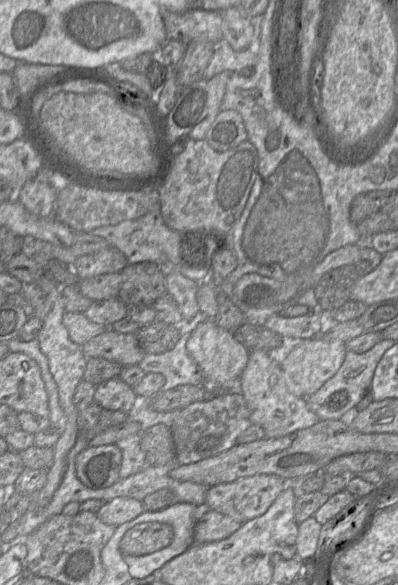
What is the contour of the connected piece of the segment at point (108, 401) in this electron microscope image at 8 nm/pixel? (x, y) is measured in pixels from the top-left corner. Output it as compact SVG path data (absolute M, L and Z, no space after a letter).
M119 377L95 386L94 399L98 405L107 410L128 413L137 403L137 397L133 387Z

